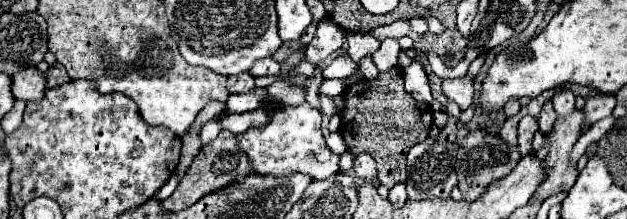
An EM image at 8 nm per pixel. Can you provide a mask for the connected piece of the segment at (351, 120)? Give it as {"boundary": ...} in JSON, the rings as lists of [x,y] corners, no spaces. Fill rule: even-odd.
{"boundary":[[[399,66],[381,72],[375,80],[357,80],[343,90],[345,106],[341,110],[341,136],[347,144],[347,152],[357,158],[361,152],[369,154],[377,162],[377,178],[389,190],[395,184],[405,182],[405,158],[411,146],[421,144],[433,126],[433,112],[429,104],[417,102],[403,88],[403,70]]]}

